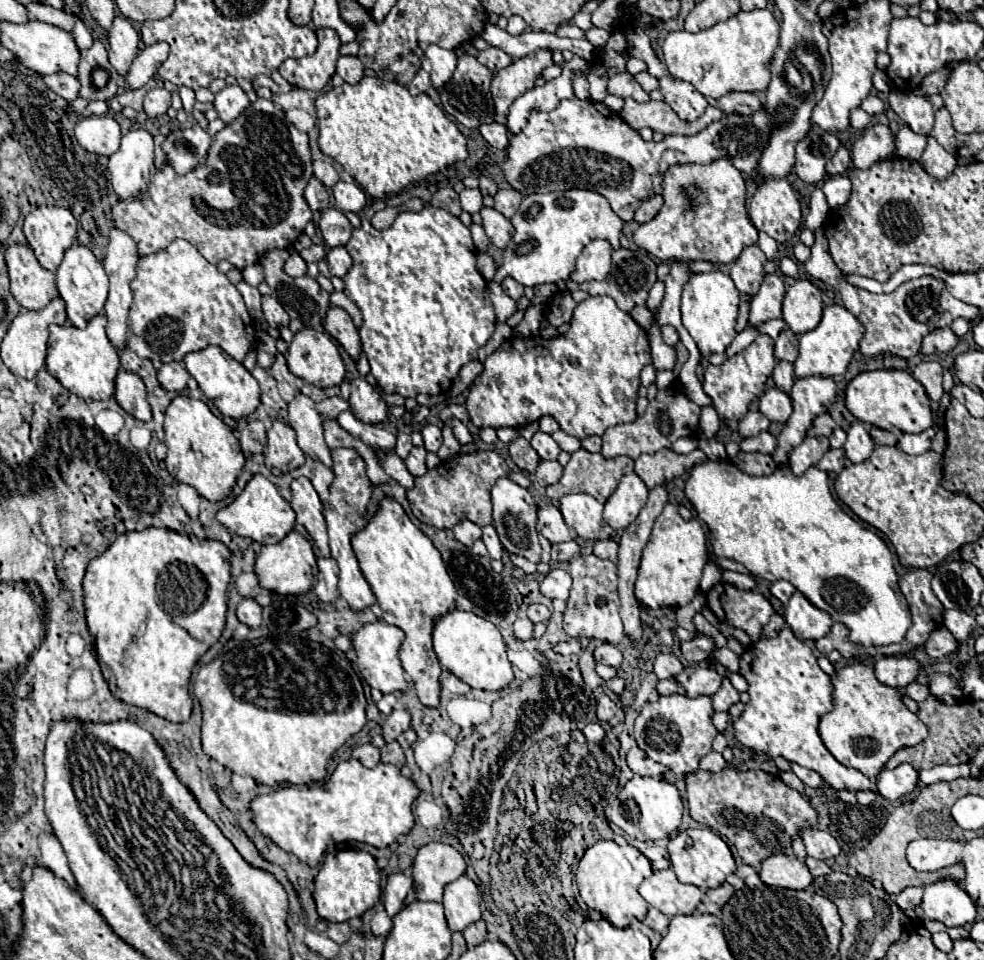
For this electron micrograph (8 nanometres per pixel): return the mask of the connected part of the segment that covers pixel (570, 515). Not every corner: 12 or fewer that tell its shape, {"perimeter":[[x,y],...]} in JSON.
{"perimeter":[[577,493],[561,497],[565,523],[581,539],[611,537],[603,505]]}

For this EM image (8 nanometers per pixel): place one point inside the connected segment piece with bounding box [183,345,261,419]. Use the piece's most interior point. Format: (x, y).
(233, 390)

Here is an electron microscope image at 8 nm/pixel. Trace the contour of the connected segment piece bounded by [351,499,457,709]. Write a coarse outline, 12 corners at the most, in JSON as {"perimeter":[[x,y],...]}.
{"perimeter":[[391,499],[353,535],[383,621],[425,707],[441,703],[431,643],[457,589]]}

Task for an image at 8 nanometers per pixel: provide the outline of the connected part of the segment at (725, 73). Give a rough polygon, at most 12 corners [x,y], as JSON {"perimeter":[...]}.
{"perimeter":[[741,11],[663,41],[673,79],[711,103],[765,91],[779,23]]}

